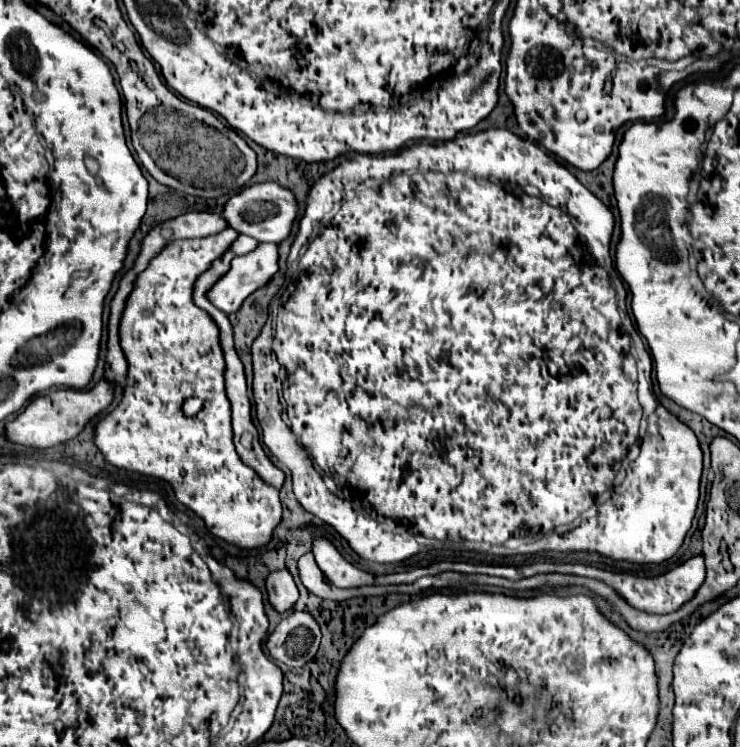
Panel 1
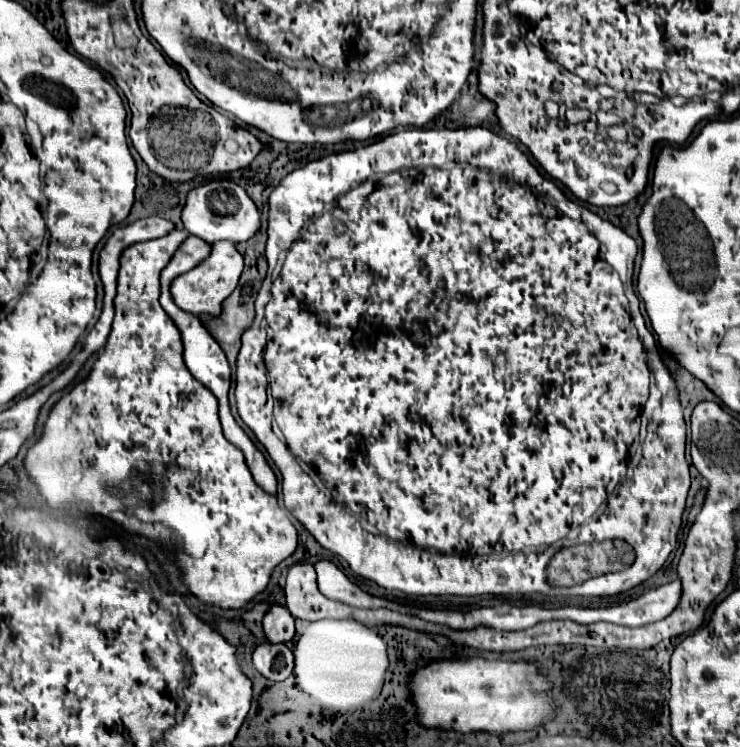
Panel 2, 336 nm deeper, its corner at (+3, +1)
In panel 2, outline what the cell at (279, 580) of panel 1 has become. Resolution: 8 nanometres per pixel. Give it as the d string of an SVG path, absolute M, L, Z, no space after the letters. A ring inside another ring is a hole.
M272 606L264 616L264 634L272 644L290 642L294 638L294 618L284 606Z

